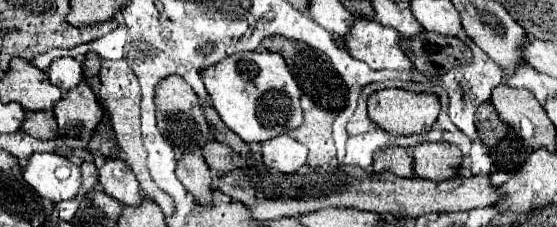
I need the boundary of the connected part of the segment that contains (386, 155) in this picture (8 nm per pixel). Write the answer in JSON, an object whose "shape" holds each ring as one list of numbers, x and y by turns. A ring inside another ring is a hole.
{"shape":[[390,148,386,152,378,152,374,158,374,172,392,172,396,176,414,178,412,154,404,148]]}

